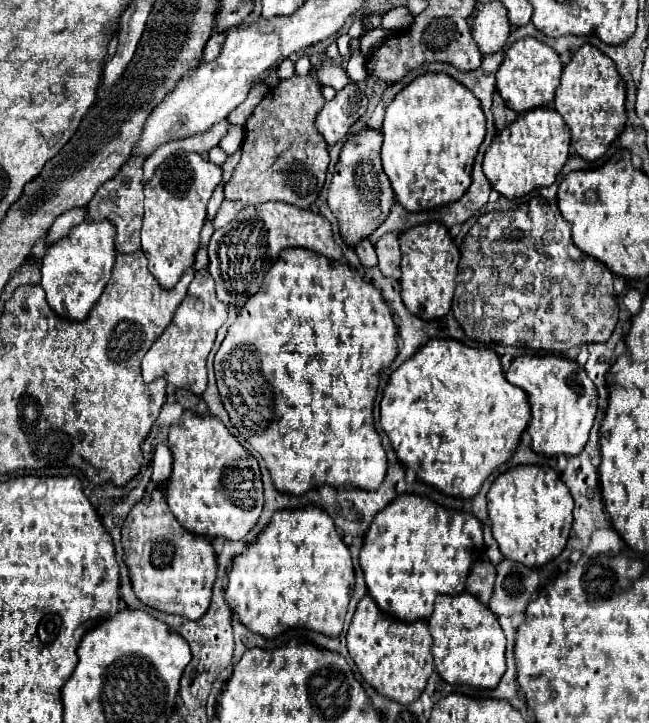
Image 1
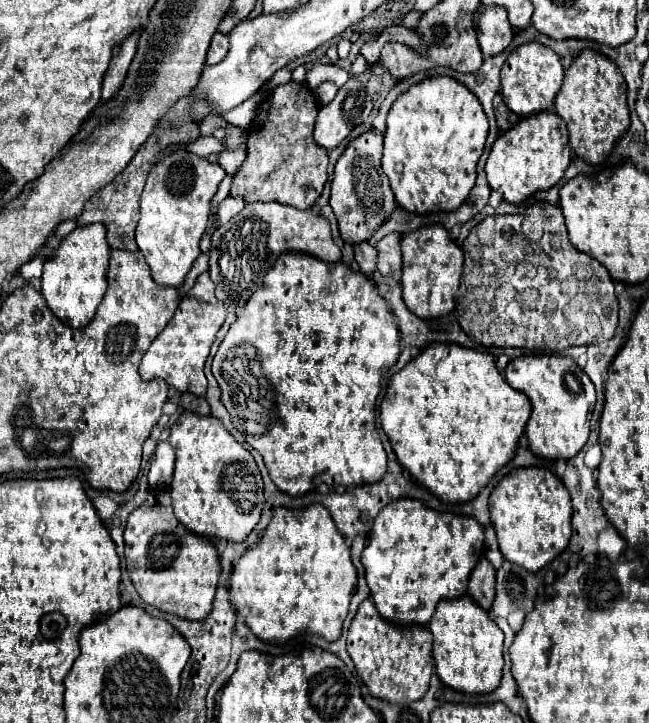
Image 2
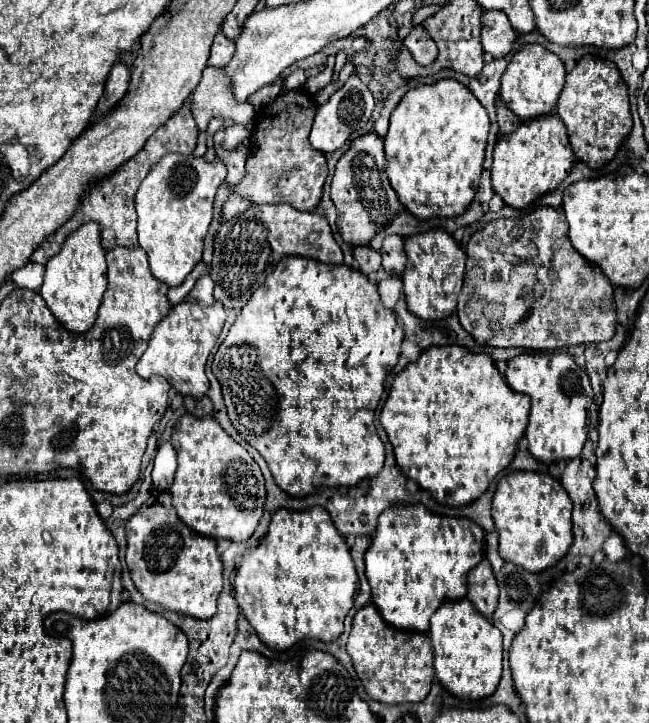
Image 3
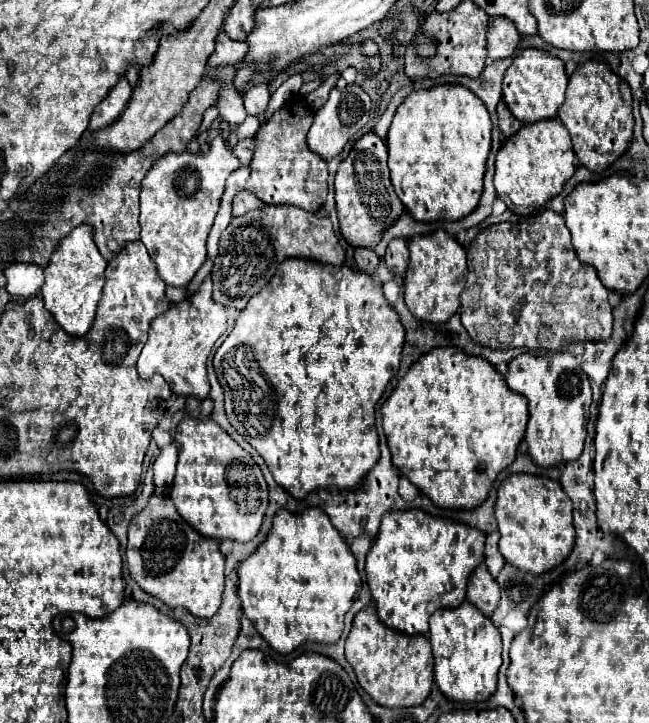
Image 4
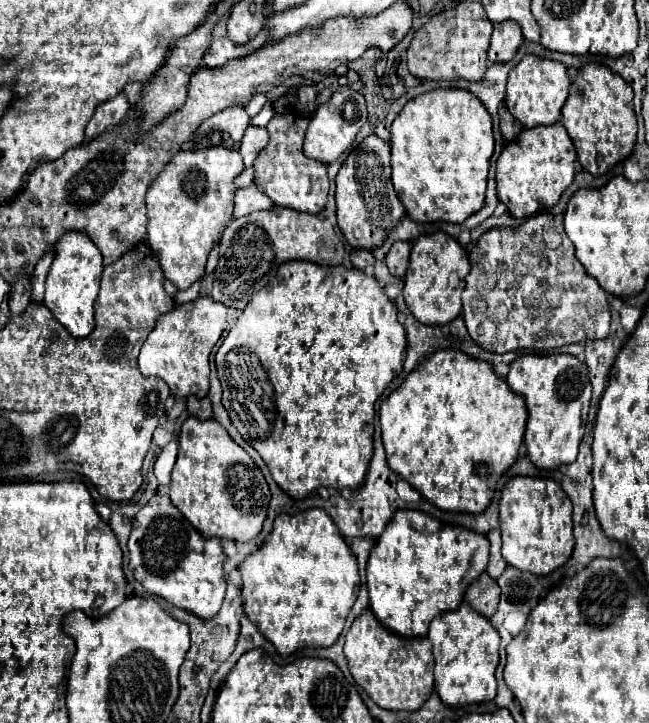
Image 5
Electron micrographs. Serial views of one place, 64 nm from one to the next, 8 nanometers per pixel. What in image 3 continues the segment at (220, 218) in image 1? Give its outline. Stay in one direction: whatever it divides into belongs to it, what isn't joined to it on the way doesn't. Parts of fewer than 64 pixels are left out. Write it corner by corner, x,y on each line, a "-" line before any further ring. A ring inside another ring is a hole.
230,194
230,198
228,198
226,204
222,206
222,216
224,216
224,220
230,220
230,218
242,214
242,212
244,212
246,208
250,208
250,206
252,206
252,202
250,202
248,198
238,196
238,194

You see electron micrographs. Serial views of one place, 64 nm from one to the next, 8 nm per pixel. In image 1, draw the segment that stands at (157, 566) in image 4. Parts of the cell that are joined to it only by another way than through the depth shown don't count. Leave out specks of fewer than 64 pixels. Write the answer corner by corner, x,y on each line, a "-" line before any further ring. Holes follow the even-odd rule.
162,490
146,492
144,498
132,506
122,528
122,548
124,548
124,562
130,572
130,582
140,602
168,614
184,616
188,620
198,620
208,610
212,584
216,578
216,554
206,536
192,534
178,524
178,520
174,518
174,514
166,504
166,496

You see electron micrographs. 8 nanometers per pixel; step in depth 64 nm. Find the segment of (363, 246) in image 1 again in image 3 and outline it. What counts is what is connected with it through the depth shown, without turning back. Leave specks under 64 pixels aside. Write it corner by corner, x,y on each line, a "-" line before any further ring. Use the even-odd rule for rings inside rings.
356,246
354,258
356,258
362,274
374,274
380,268
380,260
382,260
380,254
376,250
372,250
370,246

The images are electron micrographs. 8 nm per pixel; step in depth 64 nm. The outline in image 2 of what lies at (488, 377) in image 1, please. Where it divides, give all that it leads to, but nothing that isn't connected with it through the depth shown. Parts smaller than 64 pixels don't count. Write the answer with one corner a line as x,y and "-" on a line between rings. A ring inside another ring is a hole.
428,344
428,348
424,348
414,360
410,360
402,370
398,370
388,388
386,388
386,396
382,400
380,406
380,420
382,420
382,430
386,432
386,436
390,438
390,444
400,460
400,464
418,480
422,482
426,488
430,488
440,500
444,502
468,502
472,498
476,498
476,494
488,484
488,480
496,474
498,468
502,468
508,460
514,458
516,446
518,446
518,438
522,436
526,422
530,418
530,402
526,402
526,396
520,390
514,390
512,386
508,386
508,382
504,380
504,376
498,372
496,368
496,358
490,352
476,352
470,350
466,346
458,346
458,344

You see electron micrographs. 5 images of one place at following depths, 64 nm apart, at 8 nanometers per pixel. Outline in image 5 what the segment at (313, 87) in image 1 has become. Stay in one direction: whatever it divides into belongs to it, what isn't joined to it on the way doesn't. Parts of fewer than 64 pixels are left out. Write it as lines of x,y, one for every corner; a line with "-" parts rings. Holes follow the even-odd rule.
288,108
286,114
276,114
266,130
268,130
268,144
254,160
254,184
264,192
276,206
294,208
308,214
318,214
326,206
328,196
328,172
326,164
320,164
318,160
306,158
302,144
304,134
310,124
310,118
302,114
300,110

